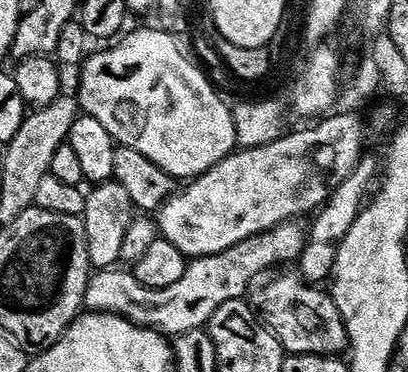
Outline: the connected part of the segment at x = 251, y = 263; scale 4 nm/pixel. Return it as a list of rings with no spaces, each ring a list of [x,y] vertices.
[[[300,222],[281,223],[273,230],[255,235],[223,253],[194,259],[186,266],[183,277],[166,287],[145,287],[137,280],[136,275],[128,270],[94,270],[85,286],[84,306],[93,313],[119,315],[136,327],[160,331],[166,337],[180,337],[188,331],[204,328],[221,305],[245,295],[244,291],[256,275],[271,270],[276,263],[300,260],[307,242],[307,231],[298,223]]]

